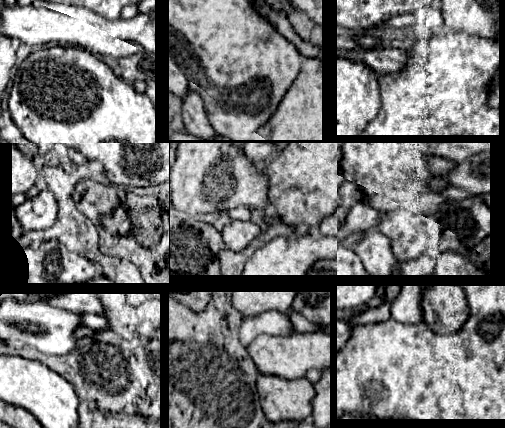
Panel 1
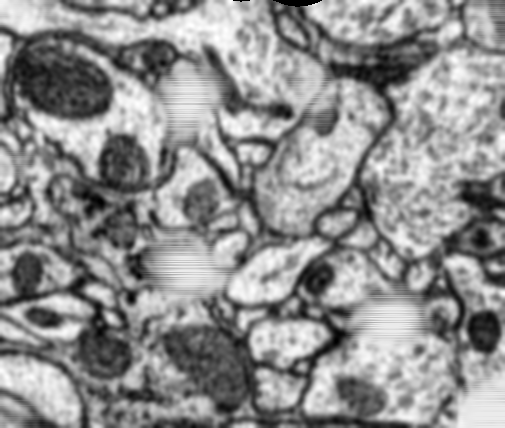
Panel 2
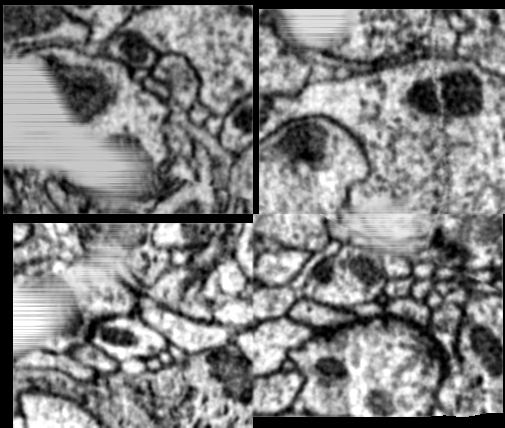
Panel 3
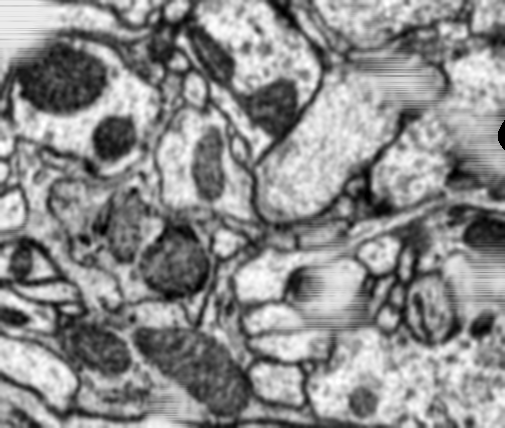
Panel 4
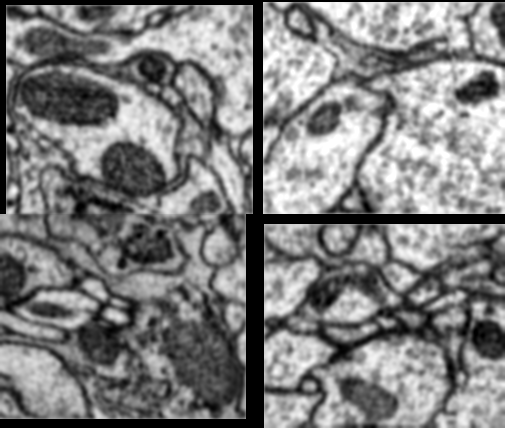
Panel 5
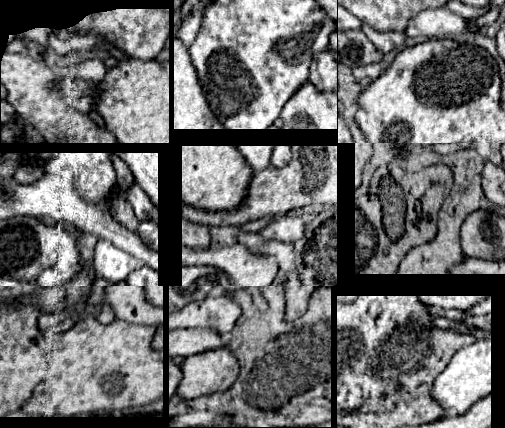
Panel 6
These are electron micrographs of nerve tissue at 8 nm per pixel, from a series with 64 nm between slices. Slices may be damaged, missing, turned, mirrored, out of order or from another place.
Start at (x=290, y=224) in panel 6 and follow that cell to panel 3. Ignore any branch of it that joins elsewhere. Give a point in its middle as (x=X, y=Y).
(x=233, y=282)

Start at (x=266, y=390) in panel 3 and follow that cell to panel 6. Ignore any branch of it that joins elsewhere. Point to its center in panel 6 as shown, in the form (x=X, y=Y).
(x=208, y=373)

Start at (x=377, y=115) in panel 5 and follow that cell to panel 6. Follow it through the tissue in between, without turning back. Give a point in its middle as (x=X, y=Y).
(x=142, y=102)

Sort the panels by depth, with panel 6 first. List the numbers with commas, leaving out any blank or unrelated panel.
6, 4, 1, 2, 5, 3

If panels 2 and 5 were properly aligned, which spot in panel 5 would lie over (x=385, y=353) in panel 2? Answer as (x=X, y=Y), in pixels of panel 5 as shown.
(x=393, y=358)

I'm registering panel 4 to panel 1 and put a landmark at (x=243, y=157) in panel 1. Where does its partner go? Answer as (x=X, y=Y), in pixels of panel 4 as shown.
(x=227, y=150)

